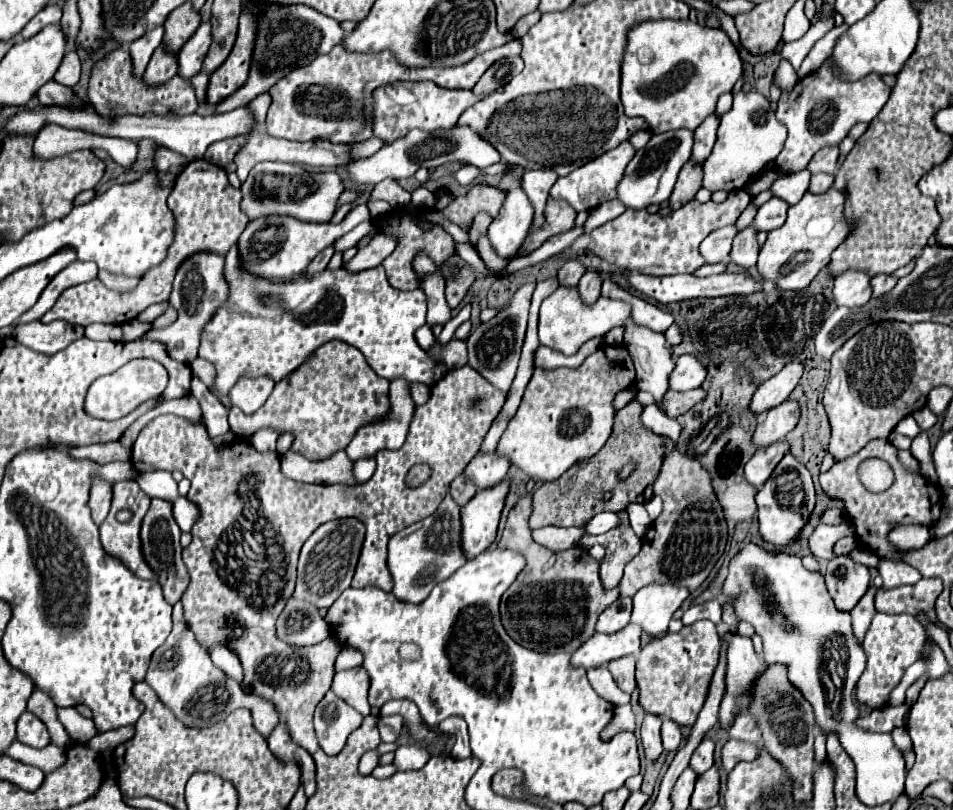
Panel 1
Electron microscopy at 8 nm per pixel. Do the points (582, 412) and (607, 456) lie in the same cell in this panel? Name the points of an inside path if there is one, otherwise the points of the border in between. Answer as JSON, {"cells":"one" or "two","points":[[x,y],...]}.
{"cells":"two","points":[[538,483],[559,479],[576,463],[592,458],[600,451],[611,437],[617,411]]}

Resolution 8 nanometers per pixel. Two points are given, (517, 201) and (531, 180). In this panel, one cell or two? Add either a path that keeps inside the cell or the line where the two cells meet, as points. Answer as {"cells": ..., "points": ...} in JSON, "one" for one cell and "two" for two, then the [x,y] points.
{"cells":"two","points":[[522,171],[522,187],[524,188],[524,191],[526,192],[528,199],[530,199],[535,209],[531,230]]}

